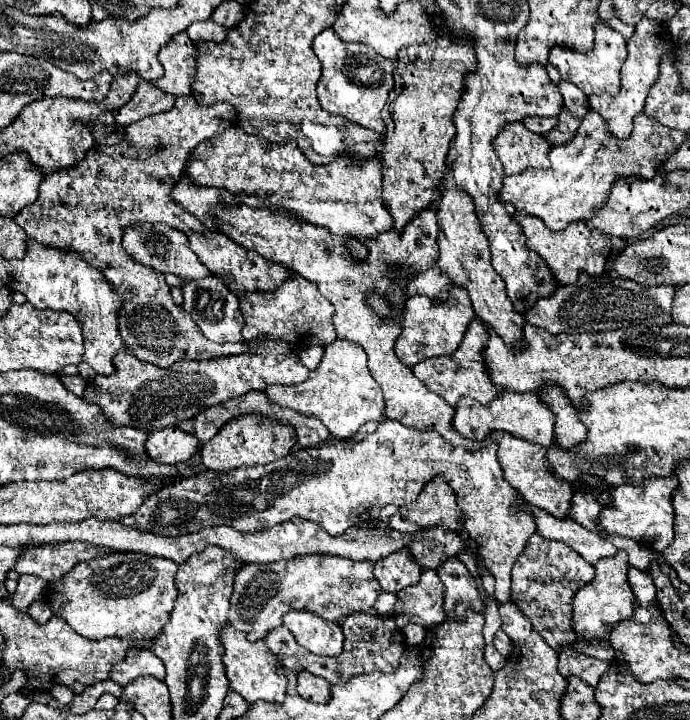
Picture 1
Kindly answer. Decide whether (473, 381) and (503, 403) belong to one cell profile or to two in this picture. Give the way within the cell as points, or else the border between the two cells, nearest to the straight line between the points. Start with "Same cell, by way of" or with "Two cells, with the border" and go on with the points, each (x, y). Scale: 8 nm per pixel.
Two cells, with the border (455, 407), (461, 397), (474, 399), (480, 404), (489, 404), (503, 391)

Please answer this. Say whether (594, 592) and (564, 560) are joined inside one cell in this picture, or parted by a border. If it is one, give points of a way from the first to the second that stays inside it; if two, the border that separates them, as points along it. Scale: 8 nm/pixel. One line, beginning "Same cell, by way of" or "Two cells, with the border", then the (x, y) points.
Two cells, with the border (585, 641), (585, 638), (574, 630), (572, 602), (576, 592), (582, 586), (594, 580), (595, 565)

